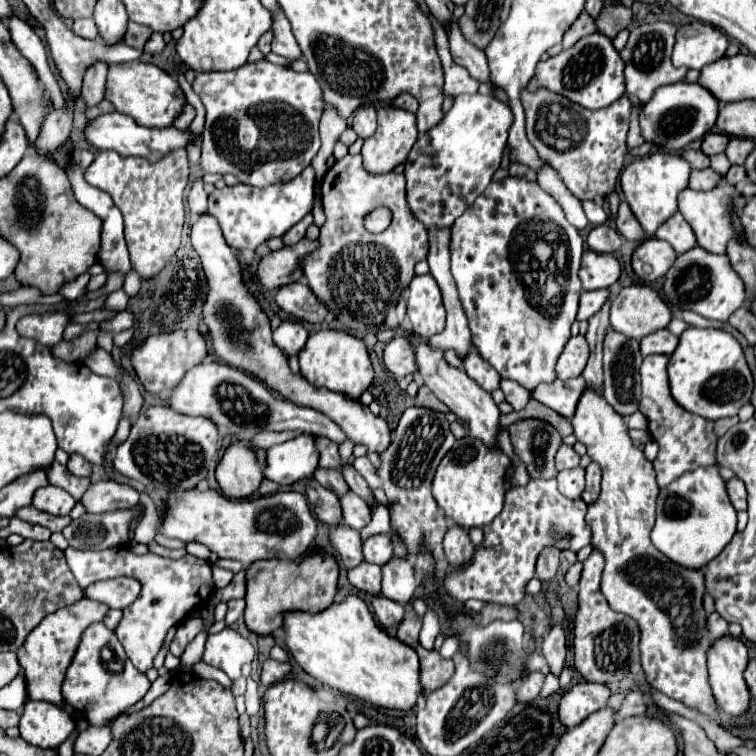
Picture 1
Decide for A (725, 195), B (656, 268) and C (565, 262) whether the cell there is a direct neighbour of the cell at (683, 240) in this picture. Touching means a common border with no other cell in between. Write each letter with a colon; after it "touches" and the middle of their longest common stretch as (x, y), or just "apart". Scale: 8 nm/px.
A: touches (688, 225)
B: touches (668, 243)
C: apart

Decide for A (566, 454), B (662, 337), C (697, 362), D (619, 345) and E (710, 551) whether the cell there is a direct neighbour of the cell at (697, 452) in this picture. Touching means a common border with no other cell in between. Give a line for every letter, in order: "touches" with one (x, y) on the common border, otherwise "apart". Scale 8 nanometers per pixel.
A: apart
B: touches (656, 353)
C: touches (676, 401)
D: touches (640, 383)
E: touches (686, 472)

